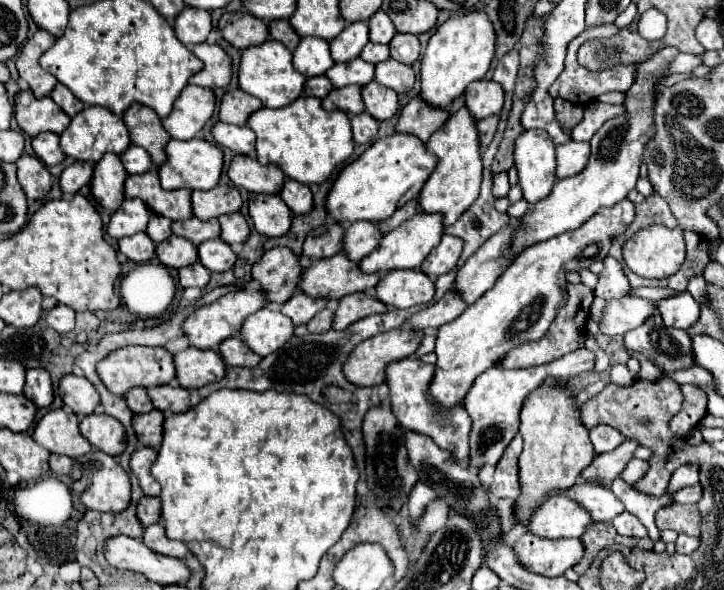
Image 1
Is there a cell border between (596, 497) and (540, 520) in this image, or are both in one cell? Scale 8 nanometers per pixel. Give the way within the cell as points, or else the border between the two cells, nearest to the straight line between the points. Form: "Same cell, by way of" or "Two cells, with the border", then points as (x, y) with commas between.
Two cells, with the border (554, 494), (566, 495), (567, 499), (574, 501), (579, 507), (583, 508), (583, 511), (587, 512), (587, 515), (590, 515), (591, 521)

